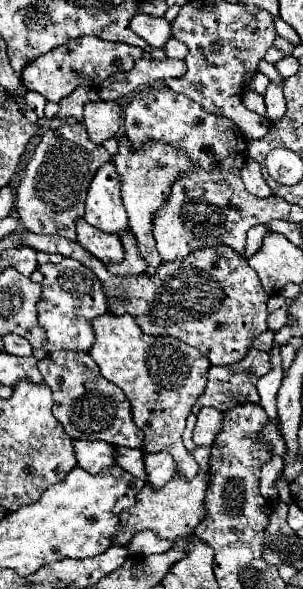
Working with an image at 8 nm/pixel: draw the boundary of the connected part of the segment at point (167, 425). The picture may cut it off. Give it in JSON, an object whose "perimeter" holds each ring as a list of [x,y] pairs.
{"perimeter":[[[110,313],[94,319],[96,341],[90,357],[98,363],[102,375],[116,383],[132,405],[136,425],[144,431],[142,449],[148,453],[172,453],[178,469],[186,477],[196,477],[198,463],[182,443],[182,431],[192,405],[206,387],[210,361],[190,345],[174,337],[150,337],[134,323],[132,317],[114,317]]]}

